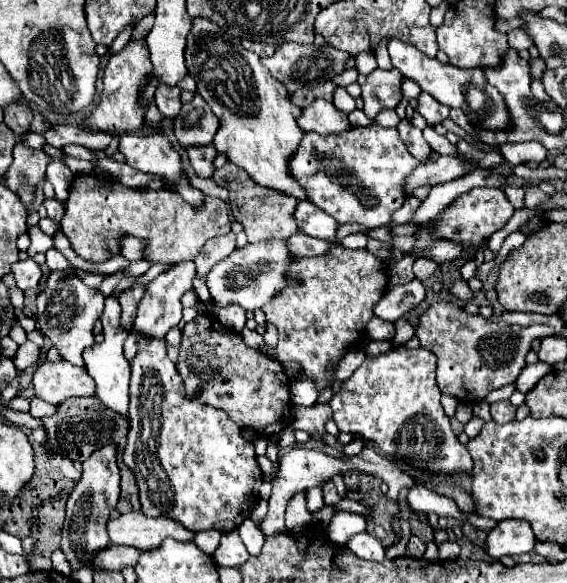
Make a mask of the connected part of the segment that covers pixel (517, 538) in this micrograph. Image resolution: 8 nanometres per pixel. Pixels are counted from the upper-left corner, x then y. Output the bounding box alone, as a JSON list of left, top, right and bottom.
[486,520,534,560]

